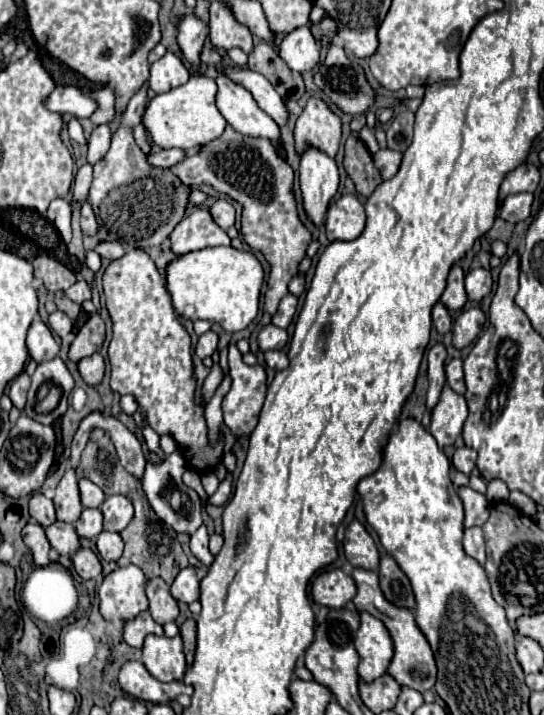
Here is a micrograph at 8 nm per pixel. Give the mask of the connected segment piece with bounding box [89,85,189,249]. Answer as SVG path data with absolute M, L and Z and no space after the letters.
M143 85L143 89L131 97L121 117L121 125L111 139L107 155L93 167L93 185L89 191L89 203L93 205L99 227L105 227L111 239L135 249L161 245L183 219L189 195L189 187L183 187L183 183L179 183L179 179L169 169L151 167L145 153L133 139L131 129L141 123L145 103L147 85Z

